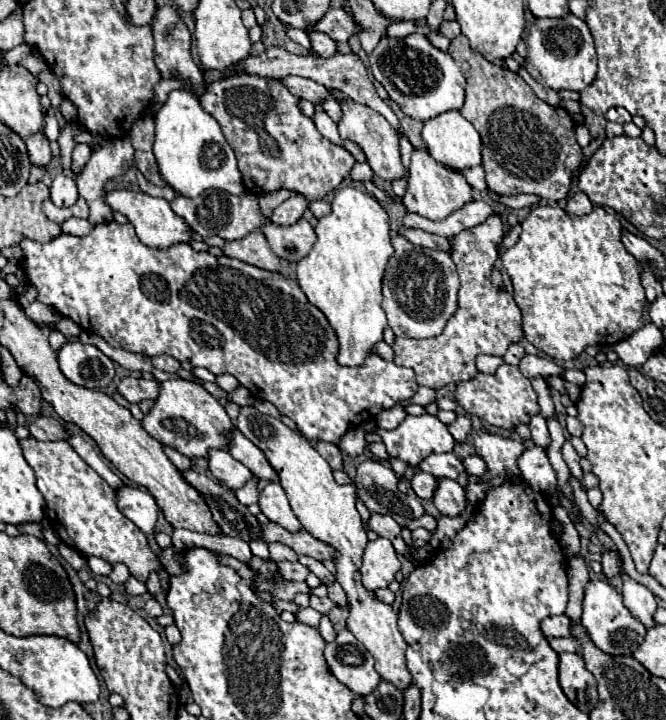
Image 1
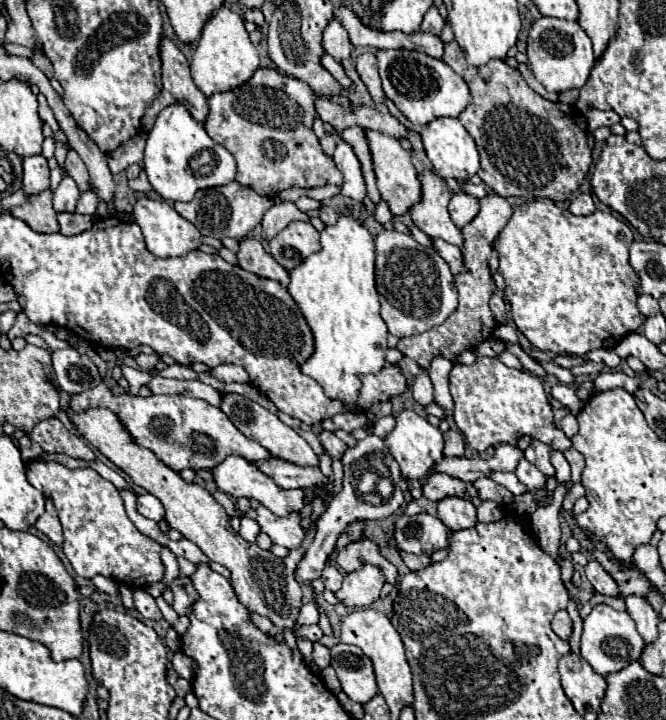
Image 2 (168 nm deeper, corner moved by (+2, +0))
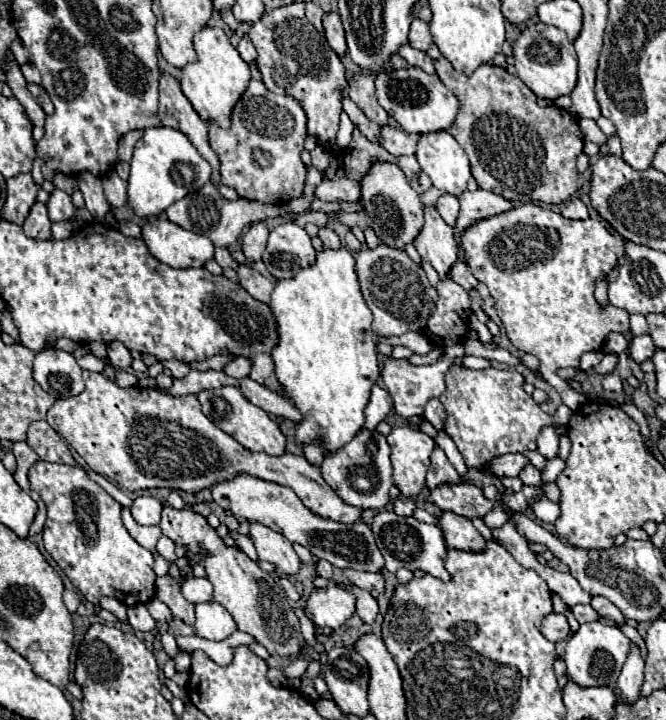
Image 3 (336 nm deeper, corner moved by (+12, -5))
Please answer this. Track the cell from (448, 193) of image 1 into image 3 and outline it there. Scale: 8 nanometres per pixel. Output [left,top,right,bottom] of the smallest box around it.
[414,206,458,280]

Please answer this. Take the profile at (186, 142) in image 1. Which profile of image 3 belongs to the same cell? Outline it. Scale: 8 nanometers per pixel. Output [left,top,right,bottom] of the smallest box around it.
[128,126,212,218]

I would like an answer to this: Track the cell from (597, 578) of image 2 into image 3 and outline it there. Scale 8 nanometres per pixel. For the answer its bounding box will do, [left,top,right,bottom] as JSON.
[590,596,624,624]

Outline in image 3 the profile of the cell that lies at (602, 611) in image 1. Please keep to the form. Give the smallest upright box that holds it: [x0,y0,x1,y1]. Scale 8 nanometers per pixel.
[566,622,630,686]

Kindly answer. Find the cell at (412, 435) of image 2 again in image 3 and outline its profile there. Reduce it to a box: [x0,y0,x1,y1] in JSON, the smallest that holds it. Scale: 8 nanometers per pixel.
[388,424,436,496]

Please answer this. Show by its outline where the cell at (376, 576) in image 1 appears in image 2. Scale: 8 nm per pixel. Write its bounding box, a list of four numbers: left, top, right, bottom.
[334,563,386,609]

